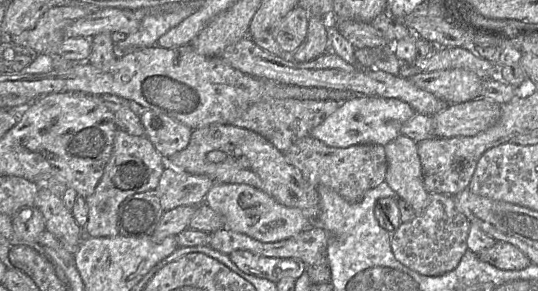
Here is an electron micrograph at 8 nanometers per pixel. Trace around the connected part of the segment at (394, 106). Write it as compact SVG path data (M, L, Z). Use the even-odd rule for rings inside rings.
M352 95L341 102L337 110L316 126L309 136L335 148L347 148L357 144L385 146L401 135L402 125L414 114L414 109L400 99L372 95Z

